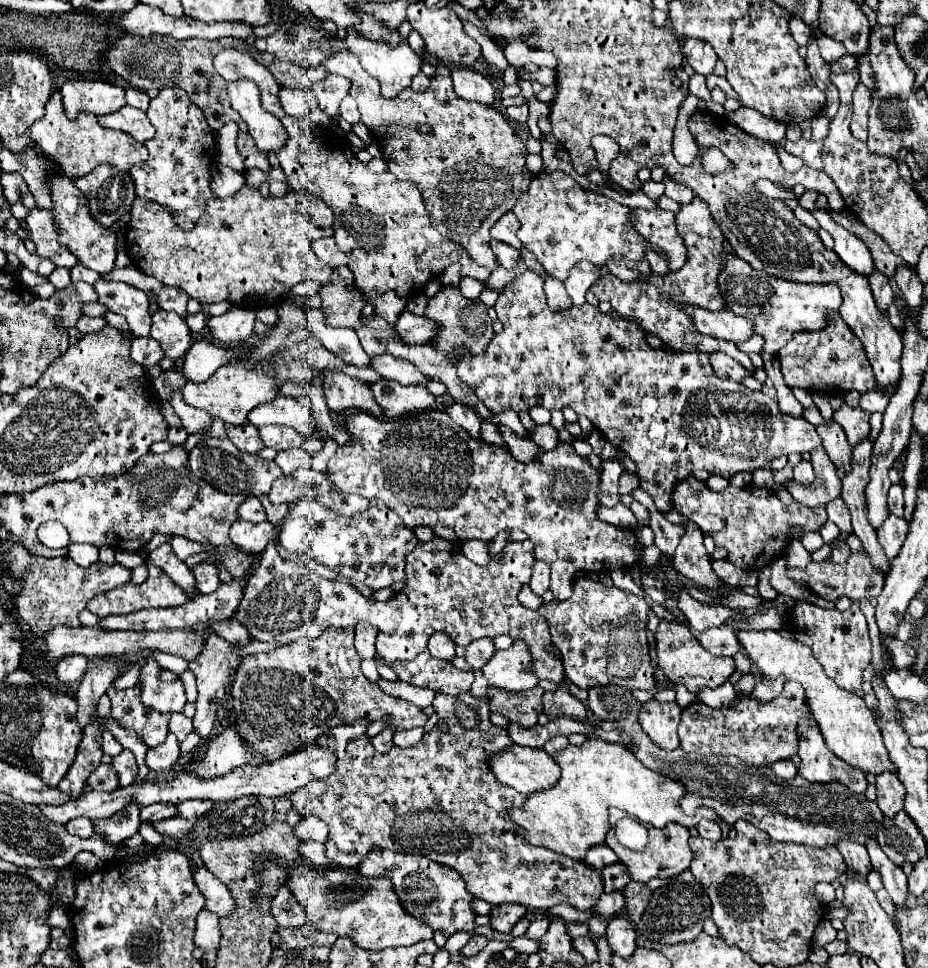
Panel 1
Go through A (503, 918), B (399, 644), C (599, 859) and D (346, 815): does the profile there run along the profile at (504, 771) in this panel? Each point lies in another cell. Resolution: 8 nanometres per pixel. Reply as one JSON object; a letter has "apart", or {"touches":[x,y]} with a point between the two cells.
{"A":"apart","B":"apart","C":"apart","D":{"touches":[494,774]}}

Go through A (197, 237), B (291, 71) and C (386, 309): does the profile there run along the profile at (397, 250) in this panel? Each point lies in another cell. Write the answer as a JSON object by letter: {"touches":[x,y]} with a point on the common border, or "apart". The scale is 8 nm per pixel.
{"A":{"touches":[322,201]},"B":{"touches":[266,69]},"C":{"touches":[384,293]}}

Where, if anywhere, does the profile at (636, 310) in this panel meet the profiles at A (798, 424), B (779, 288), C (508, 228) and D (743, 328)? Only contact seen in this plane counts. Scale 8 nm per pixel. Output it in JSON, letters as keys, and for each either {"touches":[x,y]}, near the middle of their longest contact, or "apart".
{"A":{"touches":[631,318]},"B":{"touches":[718,282]},"C":"apart","D":{"touches":[695,325]}}

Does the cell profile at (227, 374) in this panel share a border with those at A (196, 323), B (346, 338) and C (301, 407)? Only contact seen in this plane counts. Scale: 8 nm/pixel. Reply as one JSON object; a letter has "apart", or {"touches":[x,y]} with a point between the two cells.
{"A":"apart","B":{"touches":[334,353]},"C":{"touches":[259,405]}}

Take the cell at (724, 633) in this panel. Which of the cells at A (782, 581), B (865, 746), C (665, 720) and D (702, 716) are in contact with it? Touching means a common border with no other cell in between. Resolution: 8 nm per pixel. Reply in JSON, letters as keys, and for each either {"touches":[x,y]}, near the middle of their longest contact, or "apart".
{"A":"apart","B":{"touches":[738,641]},"C":"apart","D":"apart"}

